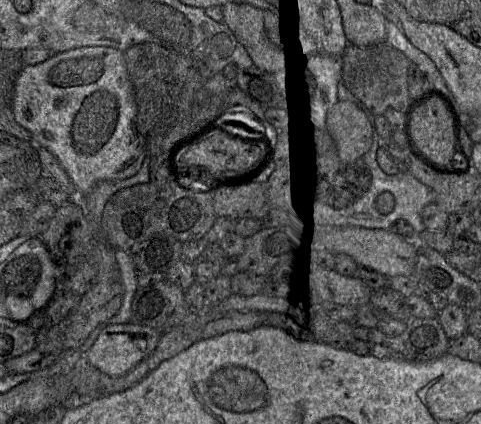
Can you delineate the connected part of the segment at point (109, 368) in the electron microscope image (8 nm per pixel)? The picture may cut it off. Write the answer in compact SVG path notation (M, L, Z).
M117 324L103 327L102 332L85 354L85 361L110 377L119 377L130 371L156 348L162 332L149 326Z

